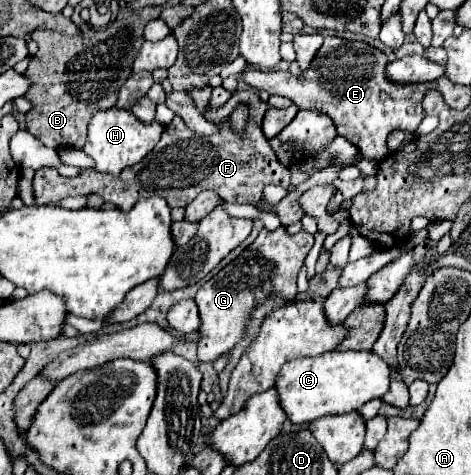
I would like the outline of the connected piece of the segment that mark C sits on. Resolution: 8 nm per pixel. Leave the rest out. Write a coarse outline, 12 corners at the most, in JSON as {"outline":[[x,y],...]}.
{"outline":[[370,352],[284,364],[276,392],[292,424],[358,410],[388,392]]}

